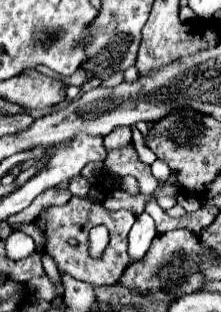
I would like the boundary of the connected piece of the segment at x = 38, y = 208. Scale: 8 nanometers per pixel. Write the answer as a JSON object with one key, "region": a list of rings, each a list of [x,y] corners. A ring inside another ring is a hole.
{"region":[[[48,189],[46,193],[42,193],[28,209],[24,209],[24,223],[30,223],[30,221],[36,221],[36,217],[54,207],[54,205],[66,205],[68,201],[72,199],[72,193],[70,191],[56,191],[56,189]]]}

